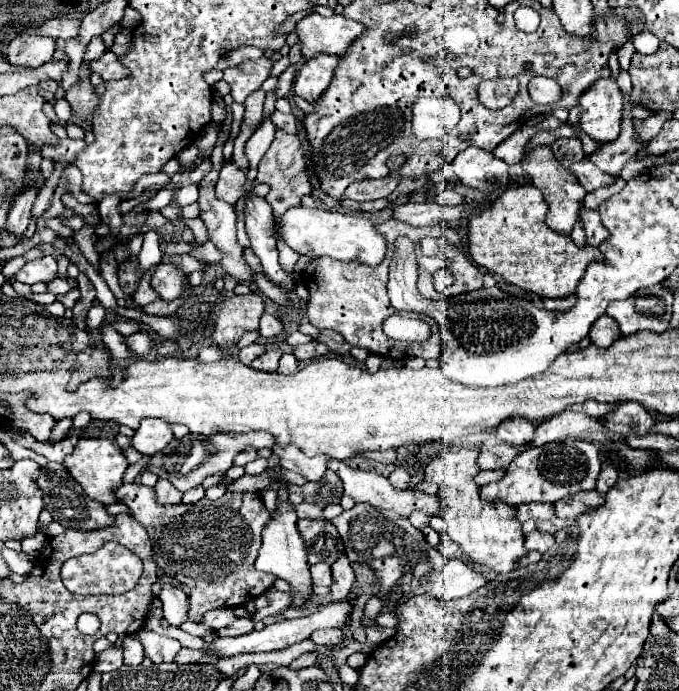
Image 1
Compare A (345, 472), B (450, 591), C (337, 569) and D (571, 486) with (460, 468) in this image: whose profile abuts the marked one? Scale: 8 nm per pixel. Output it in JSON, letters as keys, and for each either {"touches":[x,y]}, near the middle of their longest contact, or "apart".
{"A":{"touches":[443,503]},"B":{"touches":[474,565]},"C":"apart","D":{"touches":[493,499]}}

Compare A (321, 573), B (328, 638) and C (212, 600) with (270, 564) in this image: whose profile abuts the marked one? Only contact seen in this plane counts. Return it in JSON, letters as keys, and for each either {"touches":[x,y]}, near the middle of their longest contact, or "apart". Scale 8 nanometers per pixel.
{"A":{"touches":[311,575]},"B":"apart","C":{"touches":[258,551]}}

